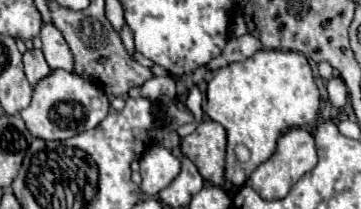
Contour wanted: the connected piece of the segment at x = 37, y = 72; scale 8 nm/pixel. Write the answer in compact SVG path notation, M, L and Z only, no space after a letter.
M30 49L24 53L24 71L26 71L26 79L32 85L36 85L42 77L46 77L50 73L50 67L48 67L42 51Z

